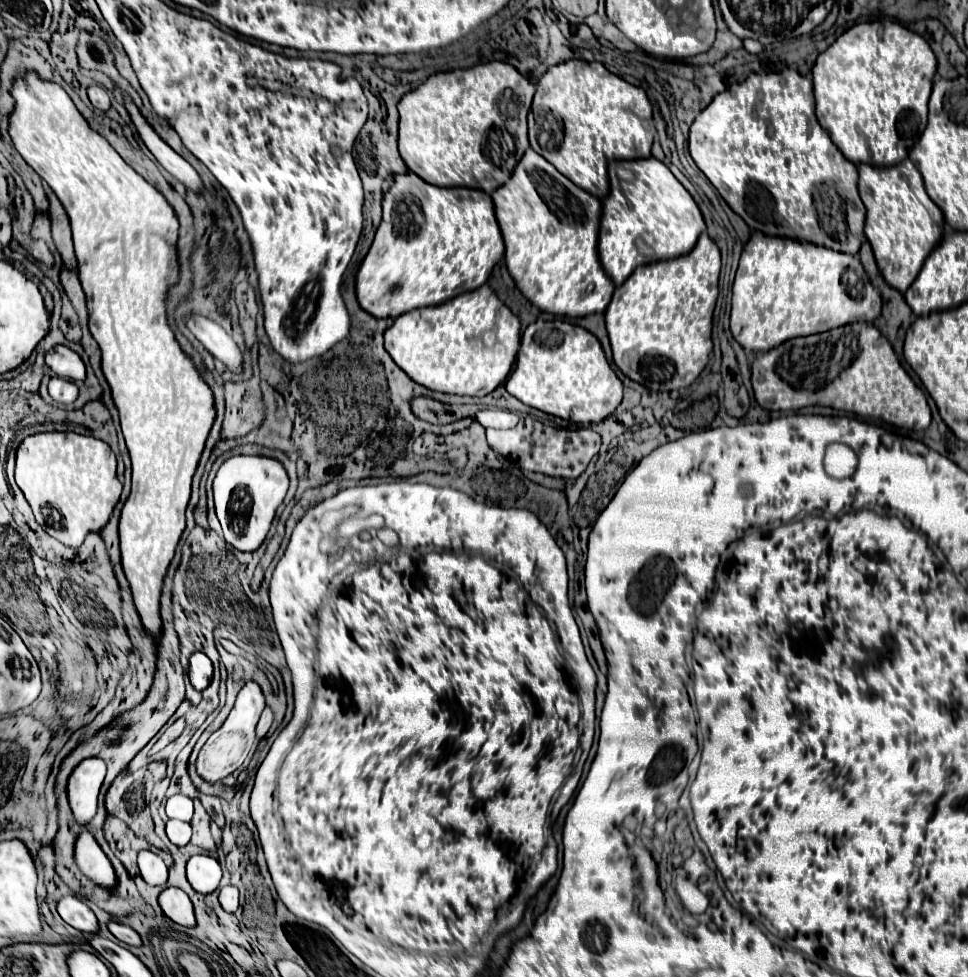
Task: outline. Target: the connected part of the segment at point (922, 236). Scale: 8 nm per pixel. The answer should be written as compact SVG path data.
M910 159L894 167L858 165L860 169L860 197L866 205L864 233L874 249L878 269L888 285L904 293L916 279L924 259L938 245L944 227L940 207L928 197L920 171Z

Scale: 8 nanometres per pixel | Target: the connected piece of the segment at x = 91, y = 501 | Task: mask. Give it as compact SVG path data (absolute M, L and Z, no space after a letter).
M58 431L38 433L22 441L16 453L16 483L44 531L68 547L80 547L88 533L100 533L122 493L122 483L116 477L116 455L108 443L88 435Z

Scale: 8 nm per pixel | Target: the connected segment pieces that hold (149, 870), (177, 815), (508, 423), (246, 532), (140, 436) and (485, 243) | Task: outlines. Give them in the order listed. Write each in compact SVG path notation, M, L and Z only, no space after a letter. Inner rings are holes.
M148 849L140 851L138 867L148 885L164 885L168 879L168 867L166 867L164 859L154 851L148 851Z
M174 795L166 801L166 815L168 819L180 819L190 823L192 815L194 815L194 805L192 799L184 797L184 795Z
M486 409L486 410L480 410L476 413L475 420L478 421L484 428L485 428L485 434L486 429L512 429L516 423L520 421L519 416L516 416L517 414L507 410L492 410L492 409Z
M232 455L214 477L214 505L220 519L224 539L240 551L254 551L262 545L276 515L276 509L286 497L290 479L278 459L264 455Z
M30 71L26 79L14 79L10 95L14 99L14 109L8 115L8 133L14 147L50 185L70 217L74 251L78 257L78 277L90 311L90 331L102 351L102 371L120 411L122 433L132 459L132 493L124 503L120 517L122 567L130 581L142 623L146 631L158 639L162 629L162 579L186 527L184 511L190 499L192 477L216 417L210 387L202 381L192 361L180 349L166 321L166 289L178 279L176 241L180 223L174 209L164 203L164 197L156 187L142 179L142 175L138 175L102 135L88 127L86 119L60 85L46 83L46 79L38 79L38 75Z
M408 171L404 175L394 175L394 185L384 195L382 209L382 223L356 275L358 301L362 309L370 311L374 317L400 317L412 309L436 307L466 291L476 291L488 281L494 265L504 255L502 231L498 227L492 197L486 191L436 187ZM390 285L398 285L398 293L390 293Z

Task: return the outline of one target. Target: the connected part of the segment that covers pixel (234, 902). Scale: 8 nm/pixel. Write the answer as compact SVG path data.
M228 885L228 887L222 887L220 889L220 905L228 911L228 913L234 913L238 909L238 889Z

